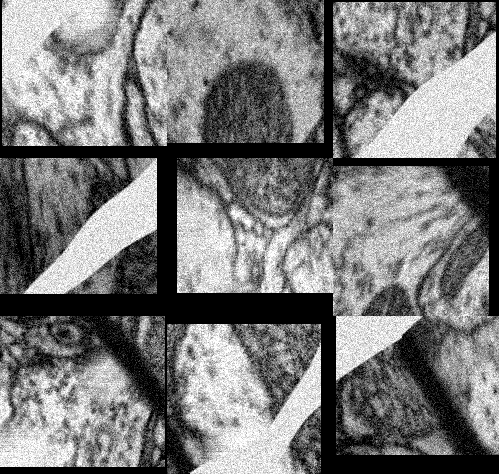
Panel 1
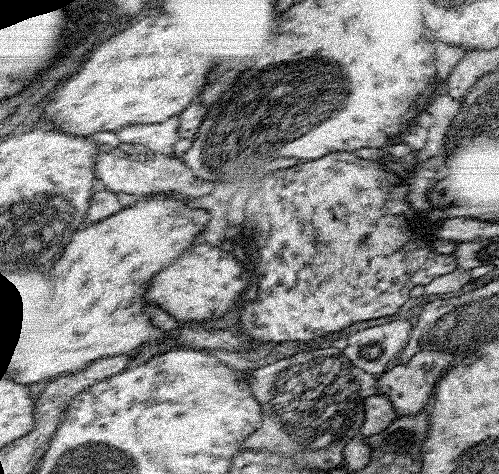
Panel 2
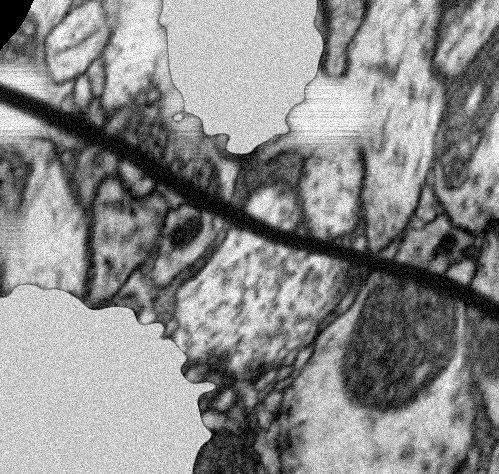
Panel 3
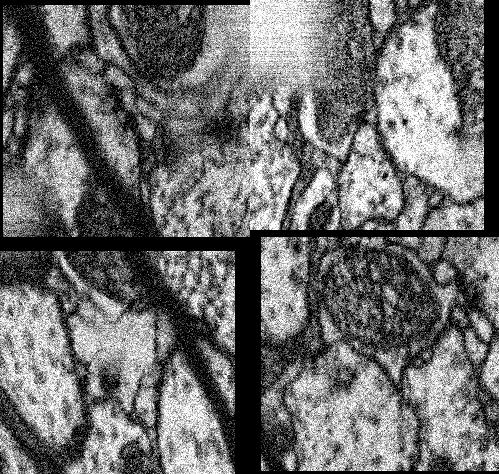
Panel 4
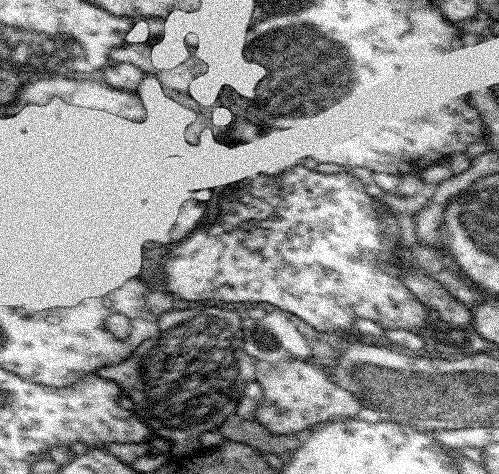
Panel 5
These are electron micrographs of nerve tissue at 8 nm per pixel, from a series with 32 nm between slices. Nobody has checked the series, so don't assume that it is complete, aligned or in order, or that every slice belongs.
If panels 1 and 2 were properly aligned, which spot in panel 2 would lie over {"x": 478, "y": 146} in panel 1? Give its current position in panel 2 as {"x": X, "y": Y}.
{"x": 239, "y": 302}

